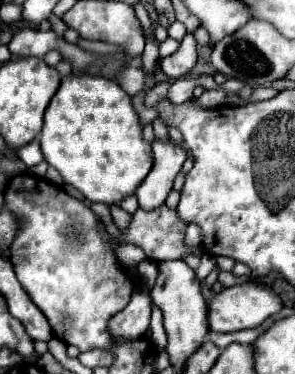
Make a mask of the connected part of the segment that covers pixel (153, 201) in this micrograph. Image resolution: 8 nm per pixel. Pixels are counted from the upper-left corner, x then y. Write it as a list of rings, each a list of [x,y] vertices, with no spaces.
[[[154,138],[152,150],[154,150],[154,166],[150,174],[144,178],[144,182],[136,188],[138,204],[144,210],[154,210],[162,206],[168,192],[172,190],[174,176],[180,172],[186,160],[186,150],[160,138]]]

